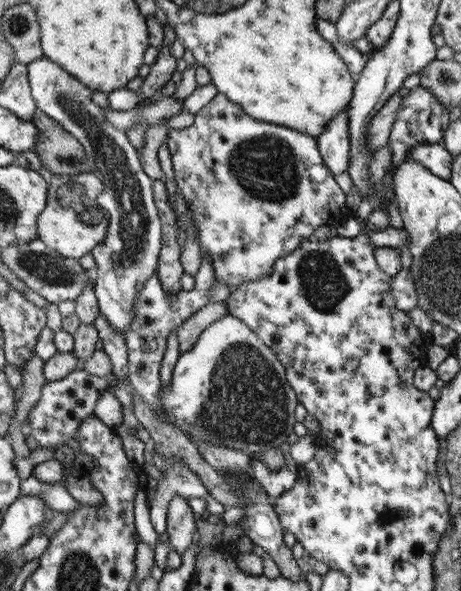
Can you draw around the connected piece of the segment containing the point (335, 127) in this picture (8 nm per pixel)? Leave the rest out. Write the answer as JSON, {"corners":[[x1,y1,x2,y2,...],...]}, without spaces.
{"corners":[[346,107,339,115,336,115,316,139,321,157,334,176,348,171,348,159,350,158,349,108]]}

